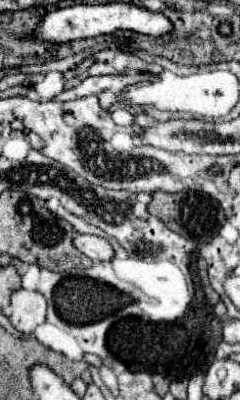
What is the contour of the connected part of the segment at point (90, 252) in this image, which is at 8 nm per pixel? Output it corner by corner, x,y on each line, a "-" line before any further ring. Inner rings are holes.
77,235
73,245
89,259
93,261
111,261
113,259
113,247
103,239
95,235

